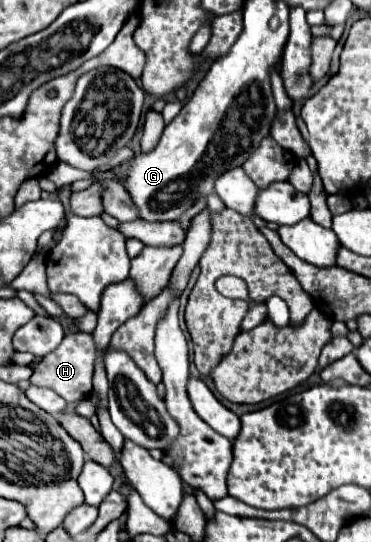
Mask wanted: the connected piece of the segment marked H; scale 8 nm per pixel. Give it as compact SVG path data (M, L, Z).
M70 332L70 334L64 336L62 344L54 352L50 352L44 358L36 358L34 360L34 366L32 366L34 374L32 374L30 382L34 386L42 386L42 388L54 390L66 402L80 402L82 398L86 398L90 394L96 354L98 354L98 348L96 348L96 342L94 342L94 334Z

